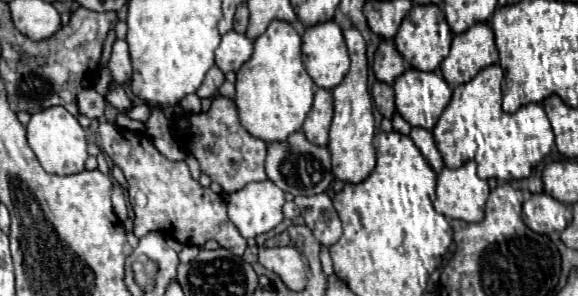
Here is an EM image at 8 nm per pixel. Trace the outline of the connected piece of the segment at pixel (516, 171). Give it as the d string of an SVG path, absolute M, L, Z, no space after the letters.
M490 65L472 81L454 89L450 105L432 129L436 147L442 153L446 167L456 169L466 161L476 161L480 179L498 179L508 183L512 179L530 177L530 173L552 151L554 133L542 105L530 103L512 115L502 111L500 83L503 76L498 65Z

